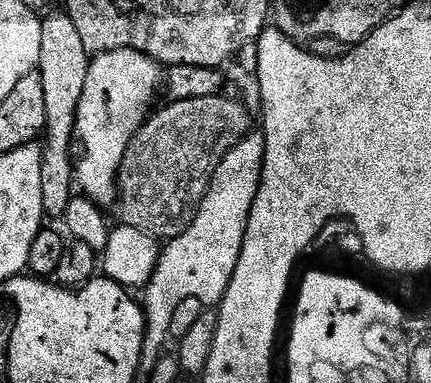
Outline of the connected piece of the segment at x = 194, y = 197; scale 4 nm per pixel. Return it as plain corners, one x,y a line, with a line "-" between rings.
214,94
205,96
205,100
168,101
164,110
156,109
143,123
133,136
119,169
117,211
123,217
120,218
122,225
137,228
137,232
145,232
145,236
156,240
170,240
181,236
181,232
193,224
221,160
253,130
250,112
227,97

